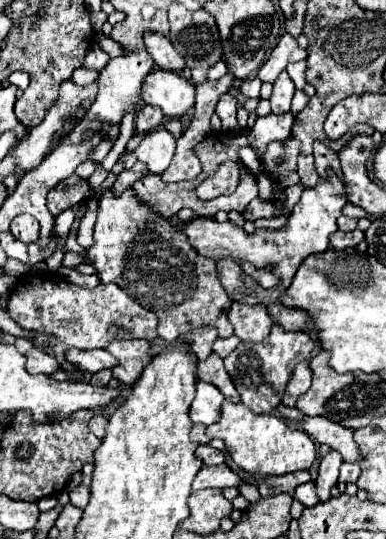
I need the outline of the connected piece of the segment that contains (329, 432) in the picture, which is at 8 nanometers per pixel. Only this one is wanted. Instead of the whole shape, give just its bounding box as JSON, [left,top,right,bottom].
[284,417,360,463]

